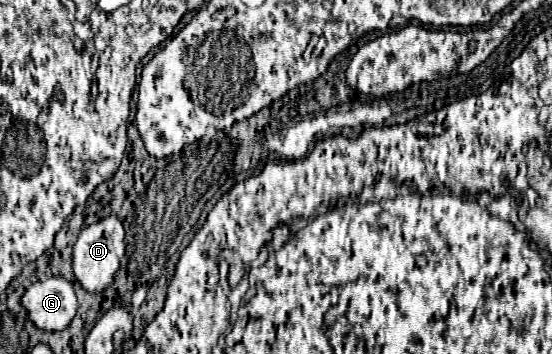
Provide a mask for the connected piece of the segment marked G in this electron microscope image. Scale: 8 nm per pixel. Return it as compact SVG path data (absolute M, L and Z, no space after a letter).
M61 276L29 284L21 296L27 318L41 330L65 330L77 312L77 298L71 282Z

